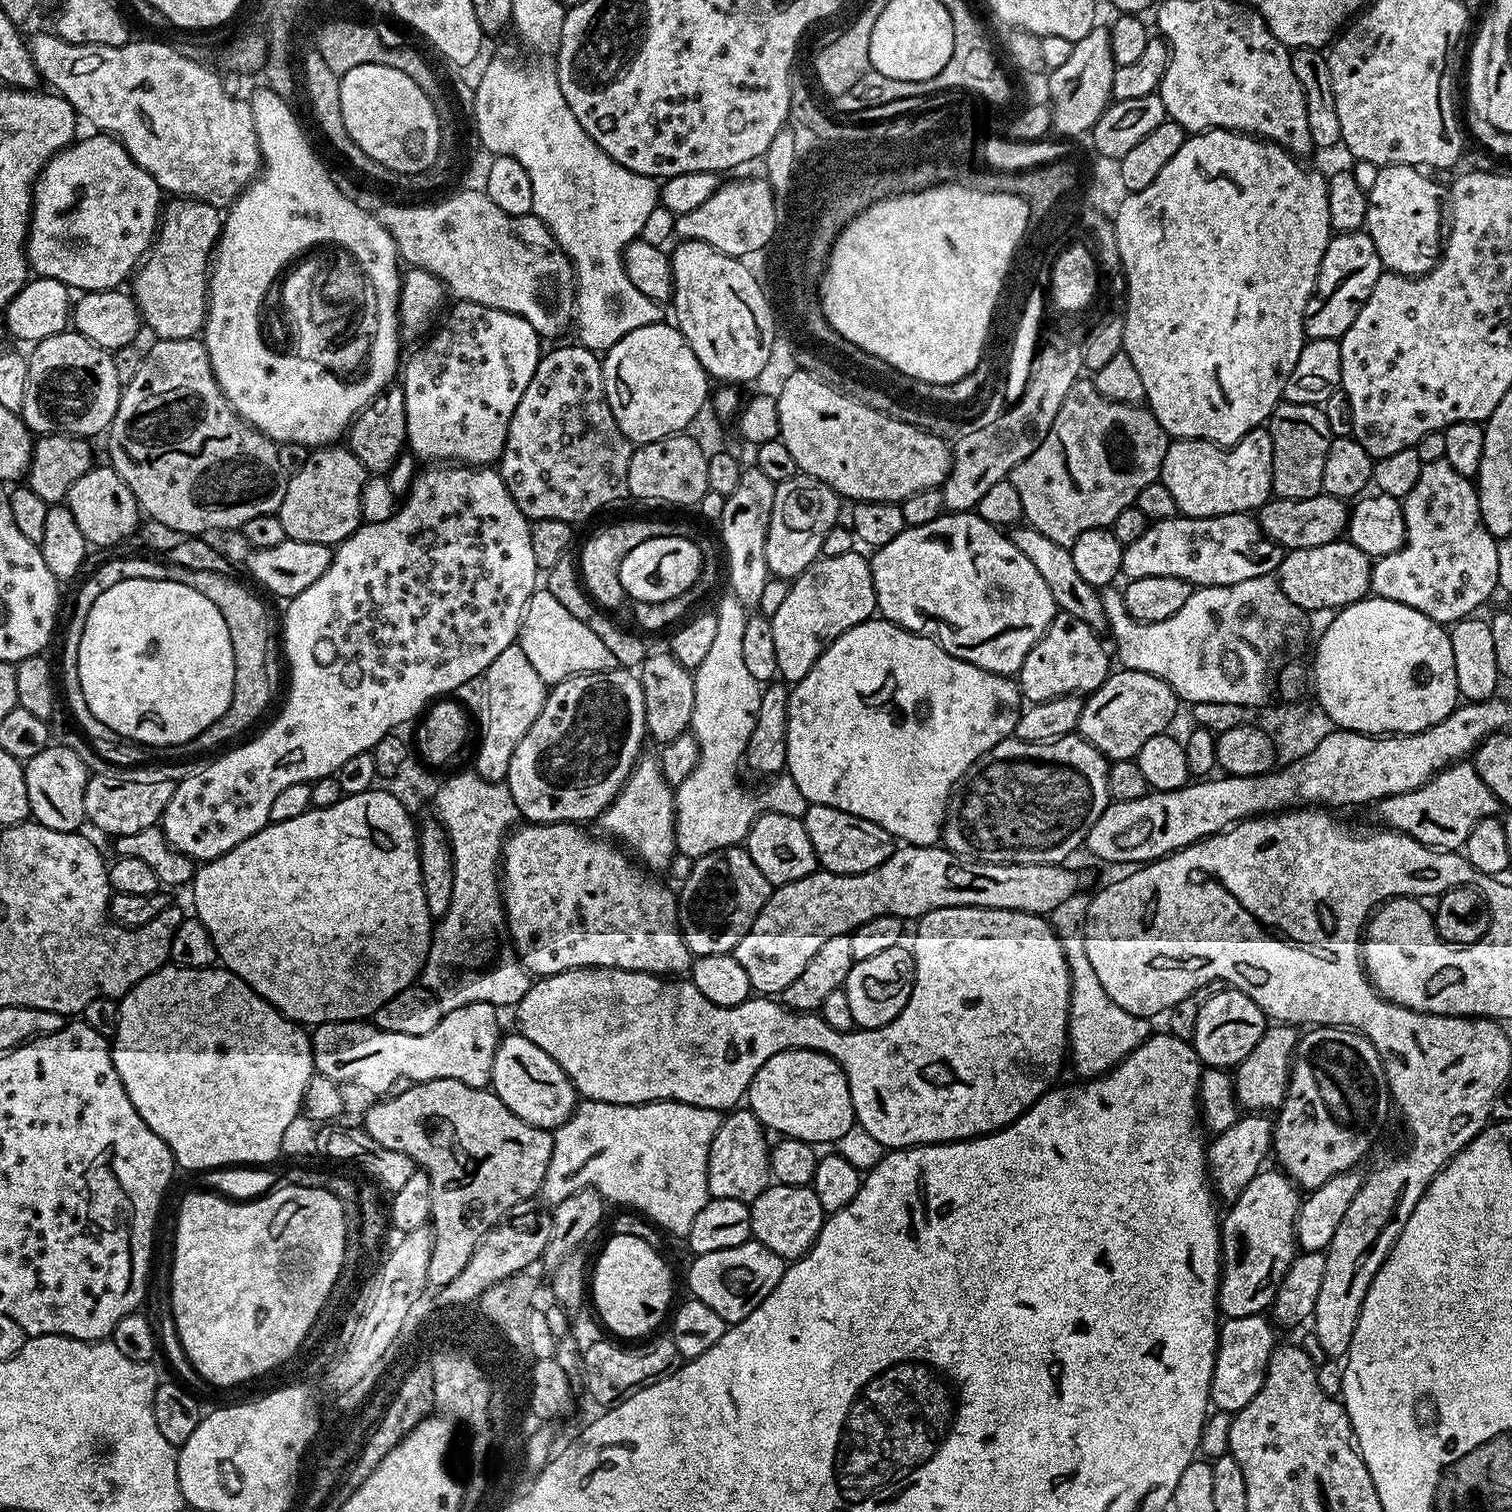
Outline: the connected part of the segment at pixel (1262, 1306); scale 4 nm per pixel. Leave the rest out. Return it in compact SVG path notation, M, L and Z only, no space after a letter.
M1261 1170L1257 1175L1250 1179L1250 1184L1242 1190L1242 1194L1238 1195L1236 1200L1231 1201L1228 1213L1223 1213L1222 1223L1220 1226L1220 1289L1218 1290L1218 1298L1216 1303L1219 1311L1227 1318L1246 1318L1247 1316L1259 1316L1267 1313L1272 1307L1274 1298L1278 1294L1278 1286L1282 1286L1282 1278L1286 1278L1286 1274L1290 1270L1293 1260L1298 1255L1298 1245L1296 1243L1296 1215L1300 1209L1302 1199L1301 1193L1298 1191L1297 1185L1289 1176L1284 1175L1283 1171L1267 1172Z

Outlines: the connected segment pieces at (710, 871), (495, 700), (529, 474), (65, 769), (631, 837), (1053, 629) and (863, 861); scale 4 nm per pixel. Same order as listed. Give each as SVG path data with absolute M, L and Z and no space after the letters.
M747 847L723 848L695 857L689 876L679 885L676 902L676 921L693 957L735 953L773 891L773 884L754 866Z
M519 643L511 644L498 654L498 658L494 658L494 662L490 662L482 683L488 697L484 700L484 733L480 736L474 771L487 780L503 781L508 774L510 758L514 758L514 750L518 750L518 742L522 742L526 730L534 726L534 718L542 714L550 688L542 678L538 678L538 670L530 666L530 658L522 654Z
M571 343L541 355L534 378L530 378L530 386L526 386L514 418L510 418L508 440L498 461L498 471L518 510L529 521L558 518L576 526L599 508L628 496L628 471L634 445L618 430L618 422L614 422L614 414L606 402L601 357L579 343Z
M59 742L49 743L42 754L34 754L24 764L26 778L26 794L30 798L30 816L42 826L50 826L50 830L74 832L85 823L84 799L89 778L88 767L66 745Z
M641 755L632 767L620 793L612 805L598 818L613 841L619 842L645 869L667 869L676 851L676 797L674 790L660 773L655 755Z
M1057 611L1056 616L1050 622L1050 626L1042 634L1042 638L1038 638L1038 642L1030 650L1030 654L1026 654L1026 662L1022 662L1020 671L1018 673L1018 687L1020 695L1028 704L1037 704L1038 702L1046 702L1047 700L1053 700L1059 696L1080 696L1081 694L1091 694L1097 692L1102 686L1104 679L1110 675L1110 667L1108 668L1108 656L1110 660L1110 652L1104 649L1101 633L1094 631L1090 626L1086 626L1086 622L1082 622L1082 618L1074 618L1074 614L1069 612Z
M809 804L802 819L806 826L806 834L810 834L810 846L814 846L816 863L825 872L860 876L882 866L882 862L886 862L886 858L890 858L894 851L894 838L886 830L882 830L882 826L866 818L846 814L846 810Z

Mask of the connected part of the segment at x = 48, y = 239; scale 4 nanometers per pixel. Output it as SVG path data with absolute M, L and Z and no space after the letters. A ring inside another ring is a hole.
M107 134L92 135L96 136L88 136L85 140L83 138L77 139L69 144L67 148L57 152L55 156L51 156L41 170L40 175L36 177L32 190L32 218L28 222L28 238L26 241L28 266L37 277L57 279L58 282L64 283L68 289L79 290L81 293L101 292L107 288L120 288L123 285L123 280L125 279L125 283L135 273L138 265L148 255L153 240L156 239L162 211L162 199L160 200L162 190L158 186L158 182L154 182L154 178L150 178L150 174L146 174L146 170L142 170L142 166L138 166L138 162L134 162L134 158L130 158L130 154L121 146L115 136Z

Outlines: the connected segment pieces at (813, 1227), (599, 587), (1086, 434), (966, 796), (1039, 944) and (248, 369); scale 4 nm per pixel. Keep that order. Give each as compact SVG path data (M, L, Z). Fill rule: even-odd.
M772 1182L750 1205L751 1239L774 1250L774 1254L786 1262L799 1260L818 1238L825 1219L822 1202L818 1202L818 1194L814 1194L811 1186L786 1186Z
M662 518L661 520L620 520L617 524L608 524L600 528L584 544L584 549L578 555L578 567L580 579L588 593L601 608L613 610L620 603L625 603L624 587L620 581L620 567L622 558L638 546L638 542L646 542L655 536L668 536L668 528L676 528L676 536L681 536L684 528L680 525L684 522L680 518Z
M1143 415L1056 416L1052 432L1042 438L1038 450L1027 456L1010 477L1014 490L1018 490L1023 519L1046 534L1046 538L1071 546L1078 534L1095 528L1108 528L1122 510L1133 507L1139 492L1150 486L1150 482L1160 479L1160 467L1170 443L1170 437L1158 418Z
M1078 734L1063 736L1050 742L1022 742L1009 738L998 742L982 758L978 758L966 770L966 774L952 789L948 797L948 807L944 809L944 827L942 829L943 847L949 848L954 854L965 856L967 860L981 860L991 864L1064 864L1071 852L1076 852L1088 839L1090 826L1098 822L1098 818L1110 803L1108 795L1108 765L1110 761L1103 756L1090 742L1083 740Z
M943 908L942 910L934 910L930 914L919 917L915 921L916 937L910 943L910 951L914 958L914 966L916 973L914 974L914 986L910 998L906 1002L906 1006L894 1019L886 1026L881 1028L861 1028L851 1032L839 1032L830 1026L826 1026L821 1021L816 1012L793 1012L791 1008L786 1007L783 1002L776 998L750 998L746 1002L742 1002L733 1008L723 1008L714 1002L710 1002L710 998L706 998L688 978L665 978L663 976L651 976L645 972L627 972L626 970L618 970L617 968L575 968L574 970L566 970L562 974L554 974L537 979L530 986L530 990L526 994L526 998L522 998L522 1002L515 1005L516 1020L520 1023L518 1028L519 1035L530 1038L530 1042L534 1042L534 1046L542 1046L542 1050L546 1050L546 1054L550 1054L550 1058L554 1058L554 1062L558 1062L558 1066L562 1066L562 1070L572 1080L577 1093L581 1097L590 1100L601 1100L607 1104L650 1104L658 1100L677 1100L683 1104L693 1104L694 1106L702 1106L703 1108L719 1108L721 1110L732 1110L737 1107L736 1104L745 1099L748 1084L754 1078L754 1074L763 1064L770 1058L774 1058L774 1054L778 1054L782 1050L790 1050L791 1048L809 1048L815 1052L825 1052L830 1058L834 1058L840 1063L840 1069L846 1074L846 1082L850 1086L850 1098L854 1102L854 1110L856 1111L856 1124L859 1127L870 1130L870 1134L874 1134L874 1138L878 1138L878 1142L882 1142L885 1150L895 1150L898 1148L913 1148L919 1144L949 1144L955 1140L972 1140L976 1136L984 1136L988 1132L997 1132L999 1128L1005 1128L1008 1124L1013 1124L1023 1112L1034 1102L1038 1102L1045 1092L1049 1091L1057 1083L1056 1075L1060 1072L1060 1067L1066 1064L1066 1053L1069 1051L1068 1046L1068 1007L1070 1006L1070 990L1072 983L1070 982L1070 970L1066 966L1066 958L1064 951L1060 945L1060 939L1056 937L1051 923L1043 916L1031 916L1028 912L1015 912L1014 910L998 910L997 908Z
M261 86L253 96L250 96L252 106L252 121L258 138L258 146L262 157L262 167L255 180L232 201L222 220L220 239L216 242L214 259L210 264L208 277L208 317L204 319L202 339L214 378L218 386L224 391L224 396L231 402L232 408L247 424L257 428L263 436L280 444L302 444L309 450L332 446L336 440L347 433L351 423L397 379L398 369L394 367L394 360L402 360L400 340L400 282L402 279L402 261L396 251L394 238L385 230L383 224L375 215L372 216L360 204L355 204L338 185L332 181L326 165L320 161L318 153L312 149L304 128L298 117L292 113L289 101L283 96L274 94L274 90ZM324 238L336 238L350 248L356 250L364 266L368 268L370 276L378 288L378 334L376 334L376 348L380 348L380 372L370 370L370 378L374 380L374 388L366 386L372 382L364 382L358 386L342 386L330 376L324 366L318 362L306 360L300 352L290 358L270 356L268 350L262 350L262 344L254 340L254 330L244 328L246 316L252 316L256 308L248 308L248 302L260 298L258 286L268 288L272 294L284 298L286 284L294 270L308 260L310 256L324 250Z

